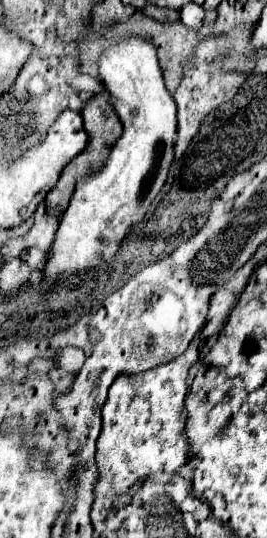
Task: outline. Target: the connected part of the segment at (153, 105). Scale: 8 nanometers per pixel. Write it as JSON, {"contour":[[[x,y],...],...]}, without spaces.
{"contour":[[[141,38],[121,40],[103,50],[99,74],[123,122],[123,134],[115,142],[105,168],[77,184],[71,204],[59,220],[43,268],[45,282],[55,282],[109,264],[129,230],[145,218],[147,208],[165,186],[173,162],[177,106],[171,92],[165,88],[155,48]]]}

